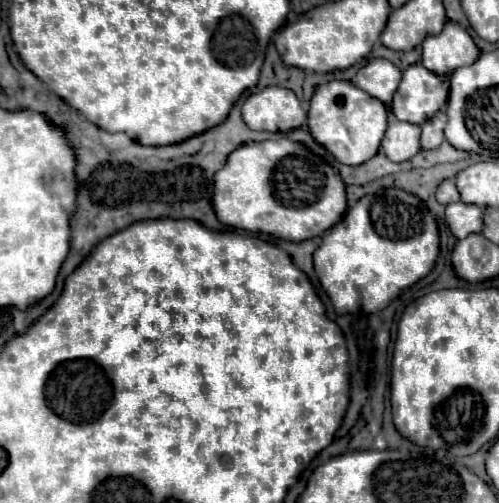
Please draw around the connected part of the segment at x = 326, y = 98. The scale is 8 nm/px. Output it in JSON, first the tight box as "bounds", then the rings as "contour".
{"bounds":[309,80,387,164],"contour":[[[331,80],[321,84],[309,108],[309,130],[313,138],[325,146],[341,164],[363,164],[377,154],[381,138],[387,130],[387,110],[381,100],[375,100],[361,88],[355,88],[347,80]]]}

